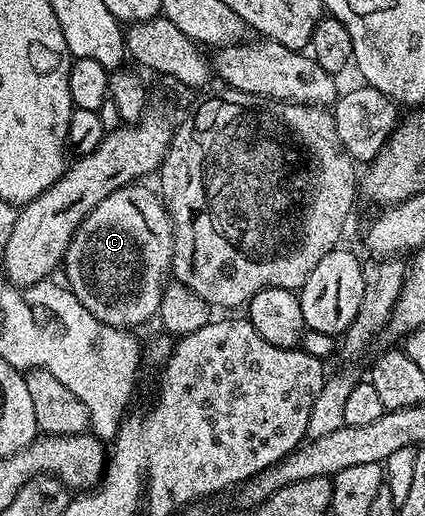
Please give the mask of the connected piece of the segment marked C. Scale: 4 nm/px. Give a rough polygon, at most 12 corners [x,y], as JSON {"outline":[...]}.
{"outline":[[122,187],[76,229],[64,283],[96,321],[159,314],[174,225]]}

